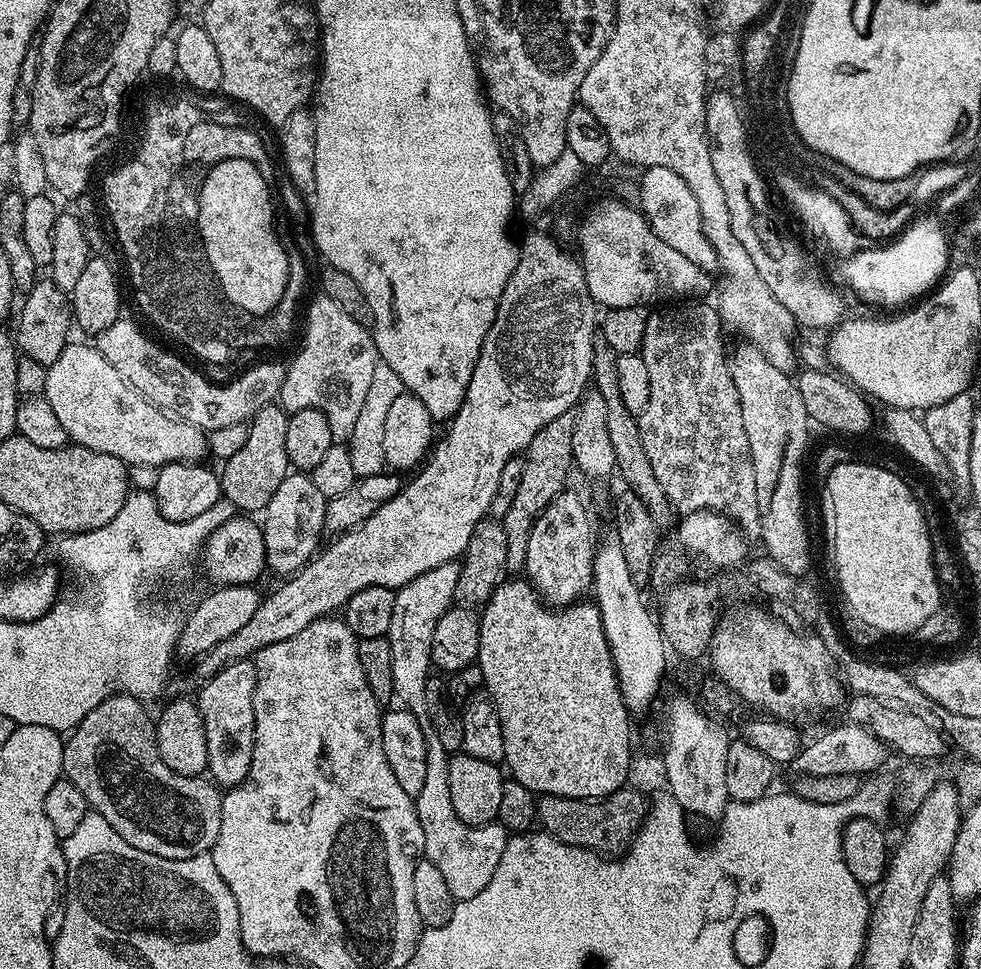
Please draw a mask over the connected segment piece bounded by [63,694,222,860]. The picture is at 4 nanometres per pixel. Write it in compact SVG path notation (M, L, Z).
M127 694L107 696L101 704L94 706L94 710L90 710L90 714L86 714L86 718L82 718L82 722L77 728L72 729L70 735L64 740L63 775L70 782L74 782L74 786L78 786L78 790L82 790L89 809L97 812L102 818L106 818L106 822L110 822L110 826L114 826L114 830L118 830L118 834L122 834L122 838L126 838L126 842L130 842L130 846L134 846L138 850L146 850L150 854L158 854L158 858L170 858L171 860L194 858L203 852L211 853L214 842L218 838L218 830L222 826L221 789L208 778L174 774L174 770L170 770L170 766L166 766L166 762L162 762L160 751L158 750L158 742L156 741L154 720L151 715L148 717L148 712L144 708L147 707L137 700L135 696Z

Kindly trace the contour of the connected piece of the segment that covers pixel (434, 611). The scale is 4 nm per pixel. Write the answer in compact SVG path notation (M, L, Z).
M453 562L434 566L426 574L418 574L401 588L395 589L394 618L390 618L387 637L390 642L390 655L394 657L394 696L401 700L407 711L420 717L422 734L426 738L426 778L422 790L415 796L418 822L422 822L424 856L438 866L450 894L457 902L474 898L494 878L502 850L506 850L510 833L503 824L493 822L482 828L471 828L458 814L454 814L454 802L450 802L450 782L448 781L448 753L438 742L434 726L426 716L426 682L430 679L432 668L432 639L438 618L454 604L454 586L458 586L459 563Z

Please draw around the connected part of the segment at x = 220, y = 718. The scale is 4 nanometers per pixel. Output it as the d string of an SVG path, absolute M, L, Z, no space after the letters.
M251 659L235 660L220 668L213 676L203 681L204 688L198 695L202 722L206 730L207 775L221 789L227 790L243 782L250 770L254 750L254 686L256 665Z

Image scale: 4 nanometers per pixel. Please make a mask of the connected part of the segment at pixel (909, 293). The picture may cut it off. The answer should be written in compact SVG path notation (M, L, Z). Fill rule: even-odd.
M918 220L909 223L891 242L863 248L843 261L844 280L858 299L877 304L880 308L896 310L933 291L934 285L945 275L944 267L948 268L950 264L950 236L948 232L944 233L942 225L932 220Z

